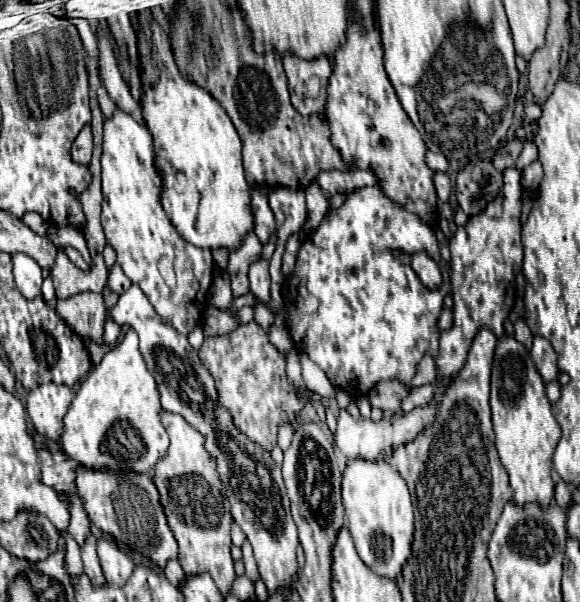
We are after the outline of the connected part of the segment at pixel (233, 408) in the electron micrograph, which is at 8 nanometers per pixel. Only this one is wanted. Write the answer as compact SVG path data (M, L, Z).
M249 322L245 326L239 326L237 330L233 330L227 336L205 338L205 342L199 350L199 358L215 380L215 386L217 386L217 392L219 392L219 404L231 412L239 432L243 432L249 440L263 446L265 450L271 450L273 446L277 446L279 420L281 422L297 420L297 416L301 414L301 410L307 402L303 398L303 392L309 392L309 390L305 388L305 390L299 390L299 392L291 392L293 386L291 386L291 382L285 374L285 356L273 344L269 344L265 330L261 326L257 326L255 322Z

